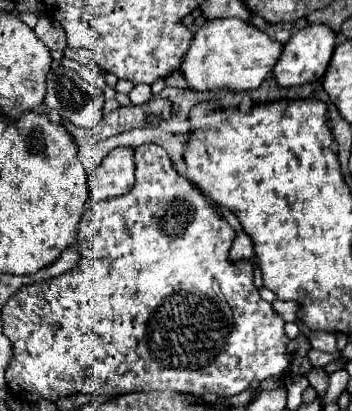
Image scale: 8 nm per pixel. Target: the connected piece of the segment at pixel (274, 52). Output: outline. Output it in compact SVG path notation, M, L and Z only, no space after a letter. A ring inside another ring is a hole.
M215 18L195 30L179 72L191 90L255 90L267 76L271 76L273 66L281 56L281 48L279 42L271 40L265 32L253 28L245 20Z

